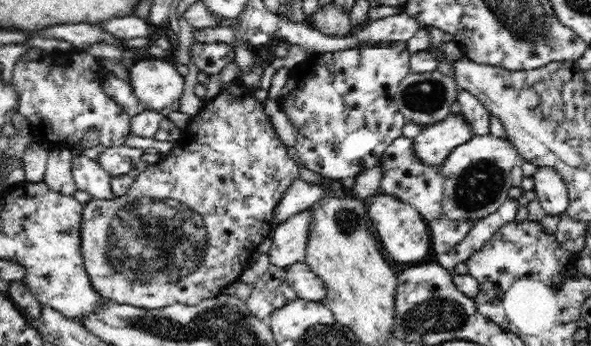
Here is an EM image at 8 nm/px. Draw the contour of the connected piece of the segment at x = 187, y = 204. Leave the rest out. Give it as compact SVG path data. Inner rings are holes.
M235 81L227 87L222 86L218 95L206 101L198 113L190 118L186 134L181 135L175 142L173 151L165 155L159 163L149 165L143 173L139 173L126 195L115 196L108 200L91 198L84 203L85 205L83 204L82 256L92 287L102 299L140 307L144 310L161 309L174 303L197 305L205 299L219 297L225 293L227 287L240 281L241 274L249 267L248 261L253 251L266 237L271 237L274 229L272 224L274 212L282 196L300 177L298 166L287 152L288 147L277 138L275 128L263 107L264 103L255 98L254 89Z

